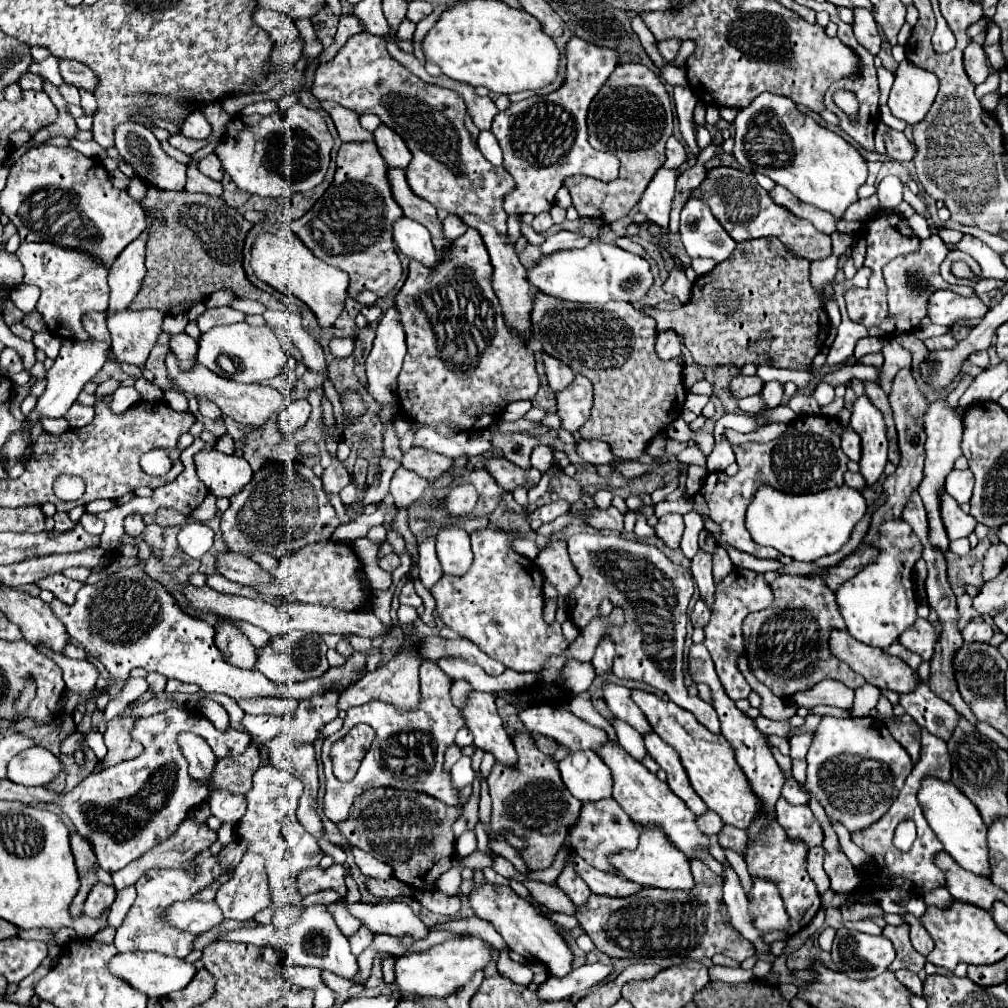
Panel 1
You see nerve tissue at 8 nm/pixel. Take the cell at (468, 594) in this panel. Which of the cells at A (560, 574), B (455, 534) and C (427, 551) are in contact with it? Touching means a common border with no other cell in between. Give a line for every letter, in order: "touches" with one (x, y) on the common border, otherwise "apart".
A: touches (540, 570)
B: touches (471, 562)
C: touches (436, 581)

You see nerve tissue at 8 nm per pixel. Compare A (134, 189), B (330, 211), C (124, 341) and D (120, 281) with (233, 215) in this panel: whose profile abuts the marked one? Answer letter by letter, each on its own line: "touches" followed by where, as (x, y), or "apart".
A: touches (145, 195)
B: apart
C: touches (148, 308)
D: touches (144, 275)

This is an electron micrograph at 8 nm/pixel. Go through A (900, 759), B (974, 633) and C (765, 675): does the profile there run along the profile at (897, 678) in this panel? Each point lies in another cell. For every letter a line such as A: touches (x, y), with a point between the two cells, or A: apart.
A: apart
B: apart
C: touches (843, 660)

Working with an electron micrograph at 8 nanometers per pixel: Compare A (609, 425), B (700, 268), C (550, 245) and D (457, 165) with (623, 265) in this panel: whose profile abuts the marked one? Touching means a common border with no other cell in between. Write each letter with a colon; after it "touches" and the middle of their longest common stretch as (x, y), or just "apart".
A: touches (585, 303)
B: apart
C: touches (567, 248)
D: touches (526, 279)

